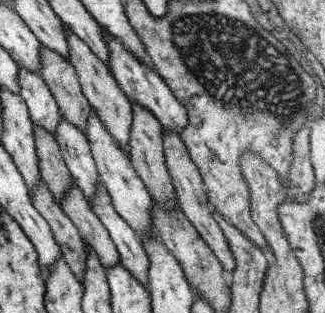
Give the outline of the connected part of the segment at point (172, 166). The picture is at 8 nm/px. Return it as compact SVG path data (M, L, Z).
M161 130L161 136L165 166L171 177L178 209L184 214L187 221L191 223L199 237L214 252L215 258L223 265L224 271L232 271L234 267L233 255L229 250L225 235L211 215L211 207L207 201L203 181L199 177L197 167L191 162L187 149L178 135L172 130Z

